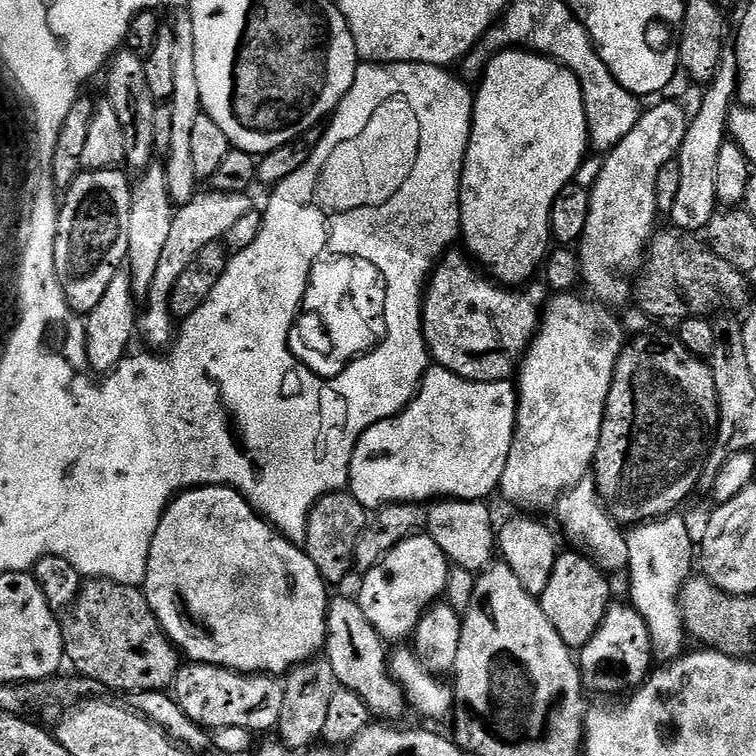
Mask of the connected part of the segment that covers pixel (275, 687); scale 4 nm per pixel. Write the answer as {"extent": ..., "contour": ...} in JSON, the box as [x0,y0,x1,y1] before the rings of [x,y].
{"extent":[174,662,284,734],"contour":[[[188,662],[176,672],[174,695],[186,718],[205,730],[242,726],[253,734],[260,734],[279,725],[284,685],[277,677],[267,674],[235,672],[213,664]]]}

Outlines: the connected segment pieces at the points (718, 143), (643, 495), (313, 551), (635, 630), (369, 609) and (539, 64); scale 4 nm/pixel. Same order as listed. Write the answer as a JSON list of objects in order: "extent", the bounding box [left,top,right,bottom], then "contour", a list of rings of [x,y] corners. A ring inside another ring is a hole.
[{"extent":[670,50,736,234],"contour":[[[728,50],[725,51],[724,57],[722,58],[722,62],[718,66],[718,70],[714,74],[714,78],[706,85],[703,89],[704,97],[700,100],[700,109],[697,110],[696,116],[694,115],[688,121],[688,129],[686,130],[686,138],[682,138],[682,146],[680,147],[680,151],[676,154],[676,165],[678,166],[678,175],[680,177],[680,187],[678,189],[678,195],[674,197],[674,210],[670,213],[670,220],[675,227],[680,228],[683,232],[690,232],[693,234],[700,234],[705,231],[705,228],[708,226],[708,223],[711,222],[711,218],[718,211],[718,201],[716,199],[716,195],[718,194],[718,190],[715,187],[717,184],[717,175],[718,175],[718,150],[722,150],[722,146],[726,143],[726,137],[728,136],[728,112],[731,108],[734,107],[734,97],[736,94],[736,53],[735,51]]]},{"extent":[594,330,718,526],"contour":[[[649,330],[643,334],[636,334],[625,343],[622,354],[616,363],[616,377],[610,386],[610,398],[606,402],[602,434],[596,451],[596,463],[594,465],[594,479],[600,496],[608,506],[608,512],[621,526],[635,526],[646,524],[650,520],[659,520],[662,516],[675,513],[676,508],[692,491],[697,491],[700,483],[700,471],[704,468],[706,457],[712,453],[712,446],[716,442],[718,430],[718,390],[714,390],[714,374],[711,363],[705,362],[701,357],[686,350],[682,342],[675,335],[667,336],[664,332]]]},{"extent":[302,490,369,586],"contour":[[[348,490],[326,494],[312,507],[302,547],[329,585],[336,586],[348,575],[353,575],[358,538],[362,538],[369,519],[369,509],[364,508],[362,502],[358,502],[358,498],[354,498]]]},{"extent":[578,602,654,694],"contour":[[[624,602],[624,604],[613,603],[604,613],[604,619],[600,621],[595,634],[589,640],[583,641],[582,647],[584,649],[578,652],[578,663],[580,676],[584,679],[585,689],[589,693],[624,692],[623,694],[631,694],[648,679],[654,668],[654,653],[648,623],[642,618],[642,614],[628,602]]]},{"extent":[358,534,449,641],"contour":[[[425,534],[406,538],[406,542],[398,542],[398,546],[394,546],[394,550],[390,550],[390,554],[386,554],[386,558],[382,558],[368,572],[363,573],[361,580],[364,581],[360,584],[358,602],[362,606],[366,618],[370,618],[370,626],[374,626],[374,630],[378,630],[378,634],[383,636],[385,641],[407,641],[404,639],[407,636],[409,639],[415,633],[416,627],[421,618],[424,617],[425,612],[443,597],[449,571],[448,555],[444,553],[442,546],[438,546],[438,542],[434,542],[432,536]]]},{"extent":[460,50,590,286],"contour":[[[500,50],[493,56],[496,57],[485,63],[483,73],[479,77],[479,80],[481,79],[480,85],[474,88],[470,142],[464,155],[464,169],[460,175],[460,231],[462,233],[462,244],[463,240],[465,244],[463,247],[479,261],[483,271],[491,279],[505,286],[524,286],[535,277],[532,276],[535,272],[537,275],[541,271],[550,251],[550,233],[548,231],[550,206],[554,206],[554,198],[558,198],[558,190],[562,190],[562,186],[573,183],[577,179],[576,171],[579,170],[584,155],[590,152],[588,123],[586,122],[586,110],[582,102],[580,83],[569,68],[565,68],[563,64],[550,56],[541,56],[538,52],[529,52],[527,50]]]}]

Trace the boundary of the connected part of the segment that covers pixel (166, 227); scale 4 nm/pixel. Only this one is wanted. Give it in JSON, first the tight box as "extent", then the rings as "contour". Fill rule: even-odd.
{"extent":[126,163,174,302],"contour":[[[163,163],[149,164],[141,176],[144,177],[132,184],[130,222],[126,225],[126,238],[128,239],[126,271],[131,276],[131,290],[138,302],[148,299],[150,285],[154,282],[154,273],[158,271],[158,261],[162,258],[162,249],[166,247],[174,215],[174,205],[169,198]]]}

